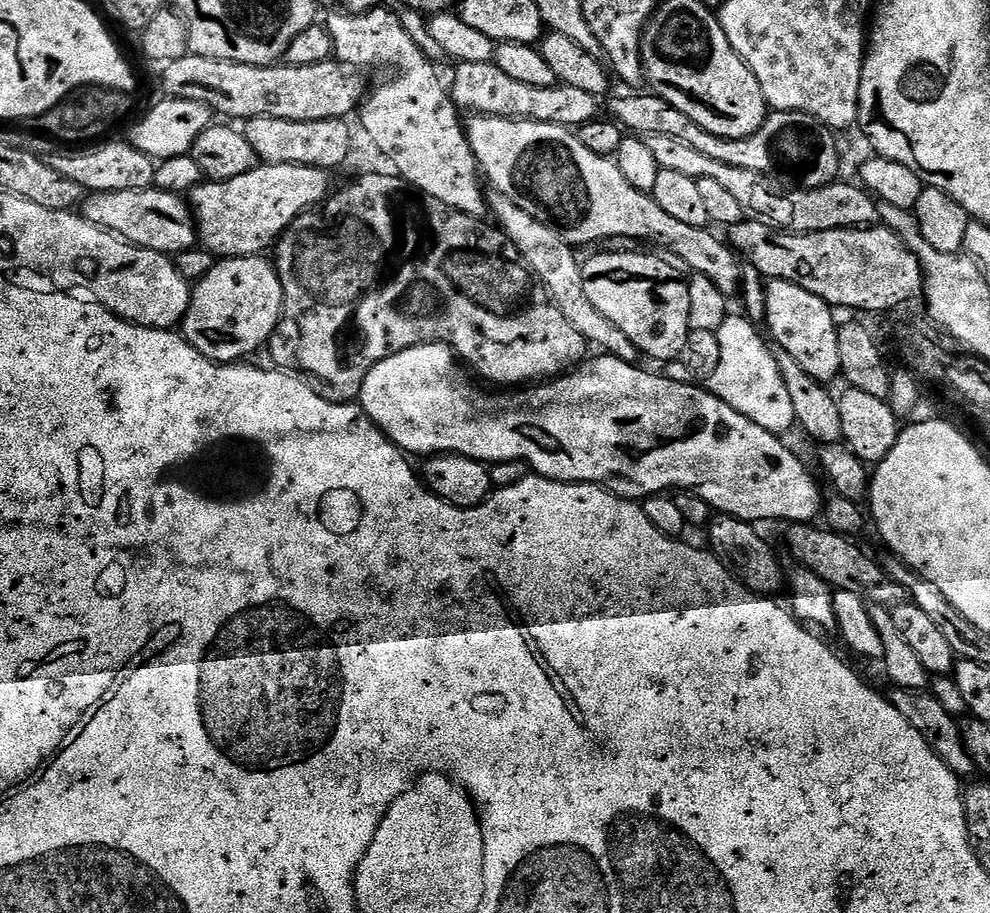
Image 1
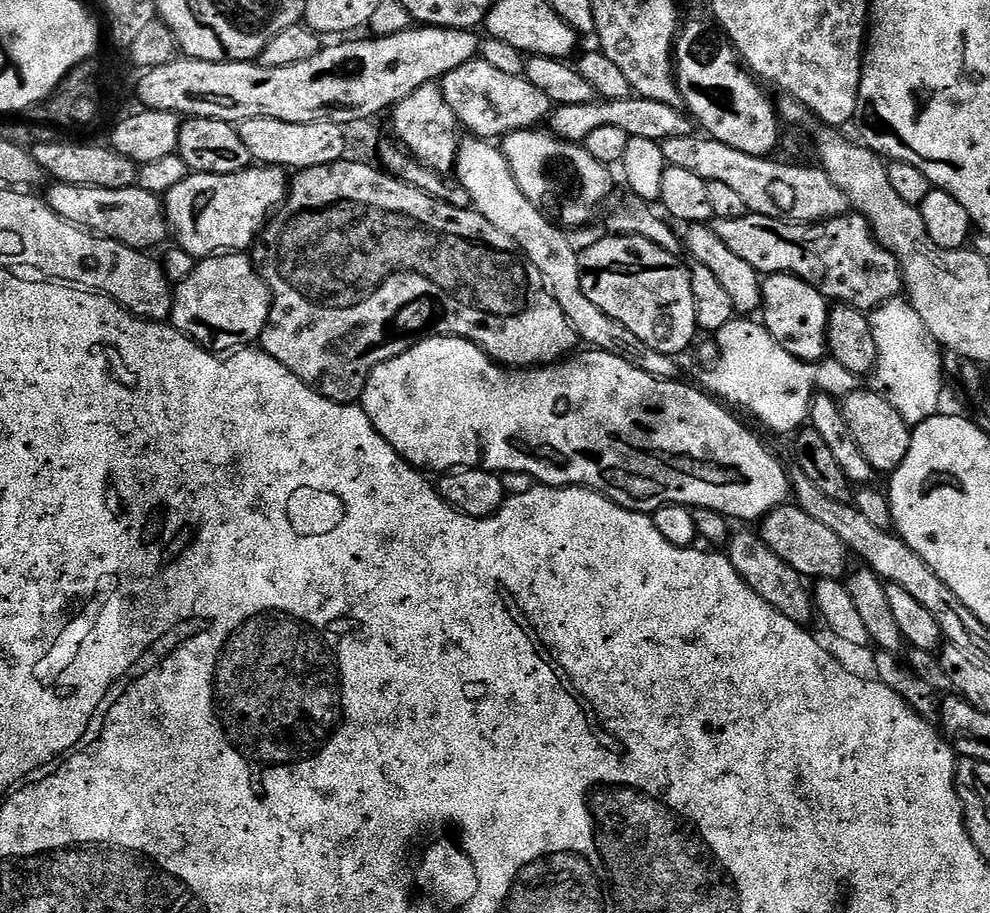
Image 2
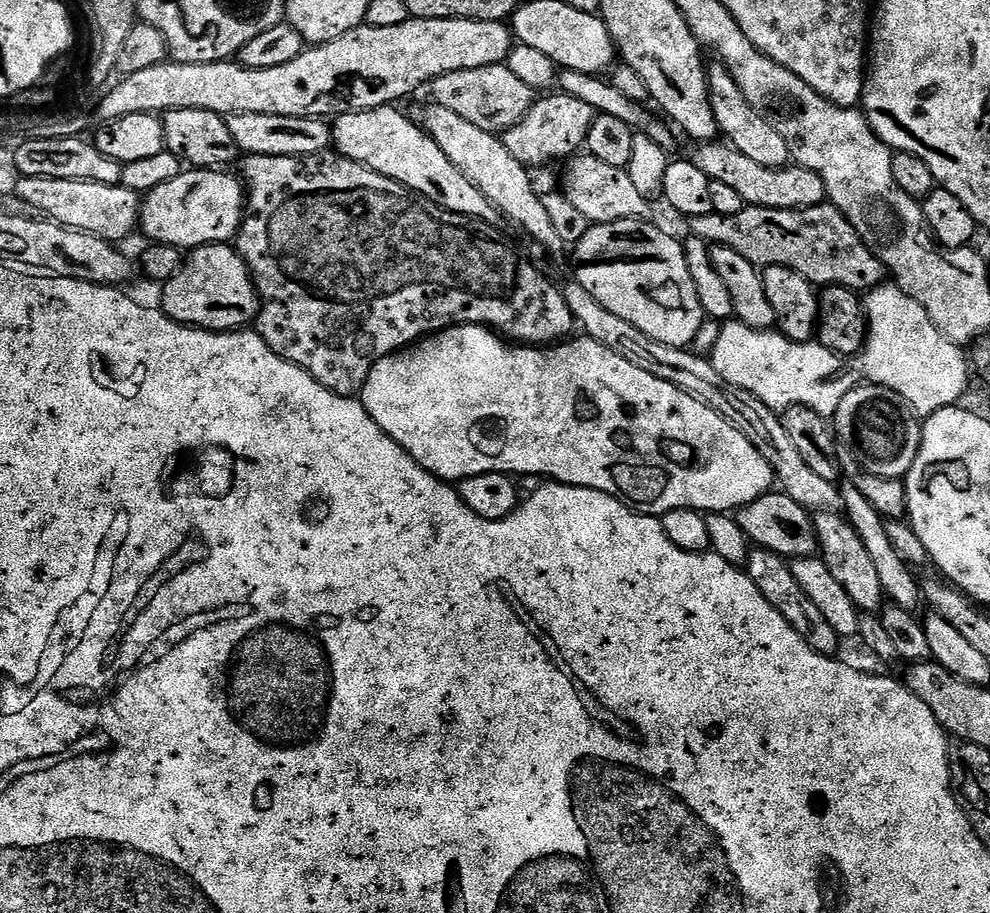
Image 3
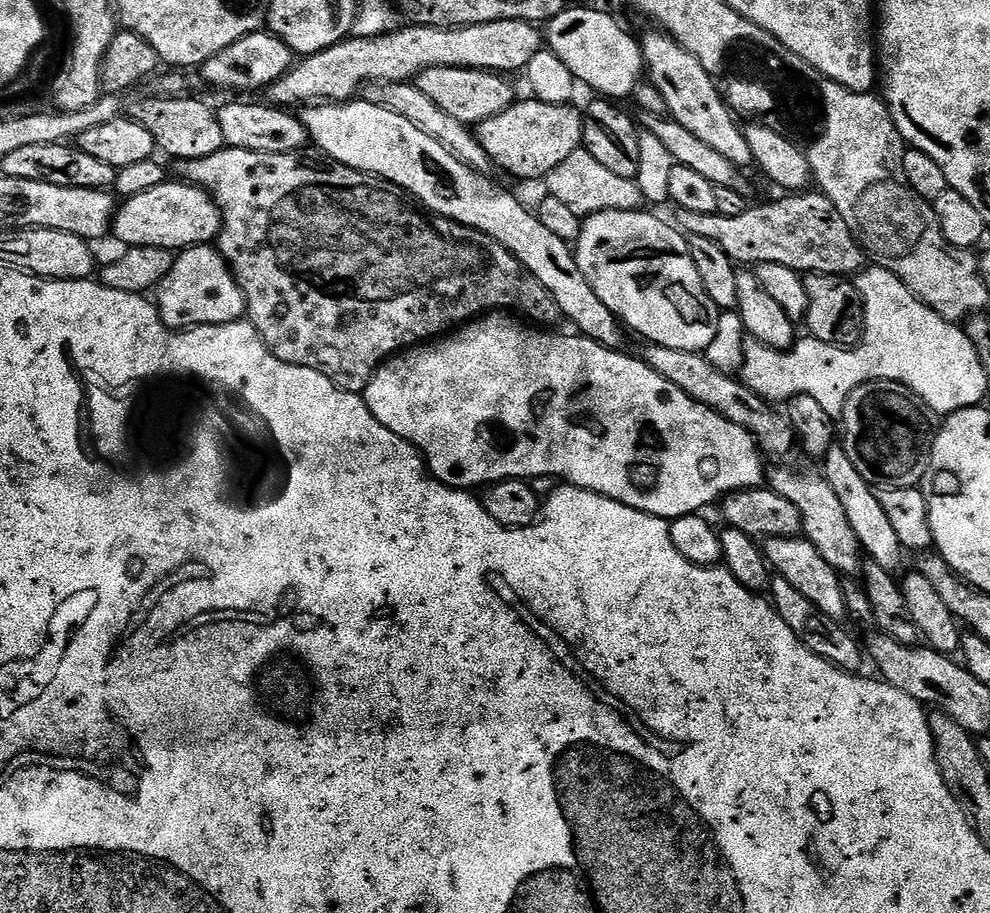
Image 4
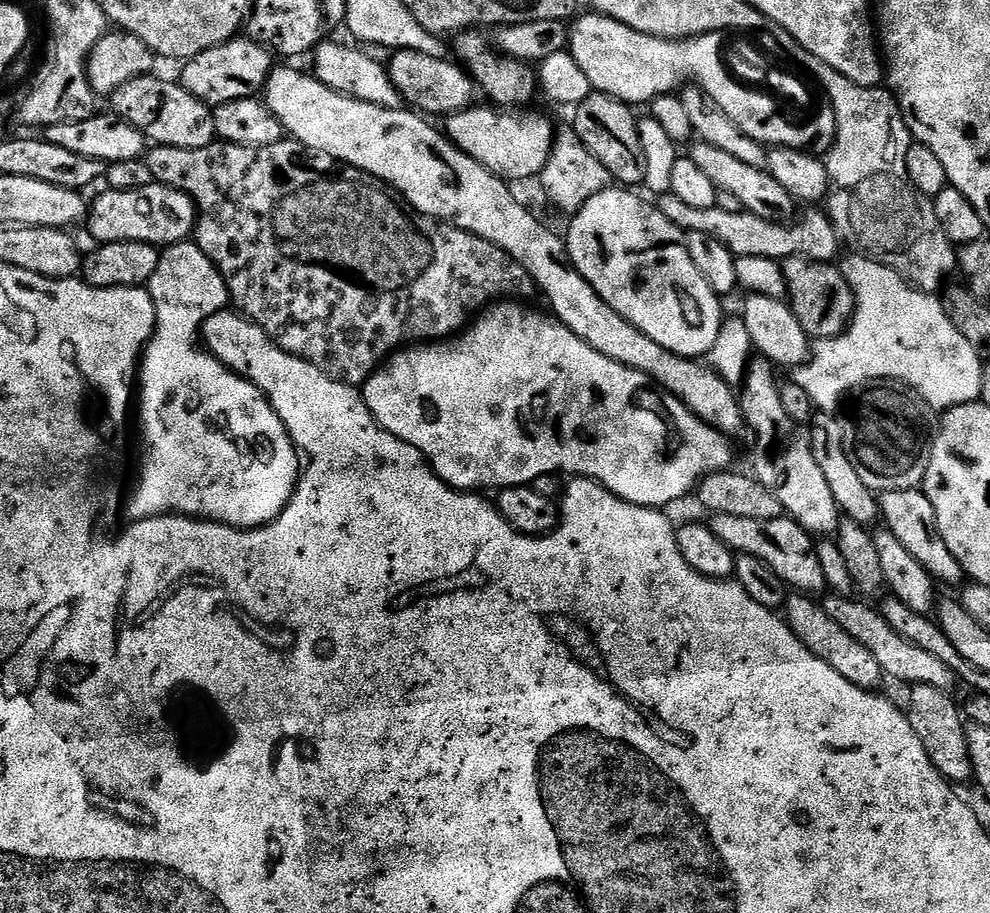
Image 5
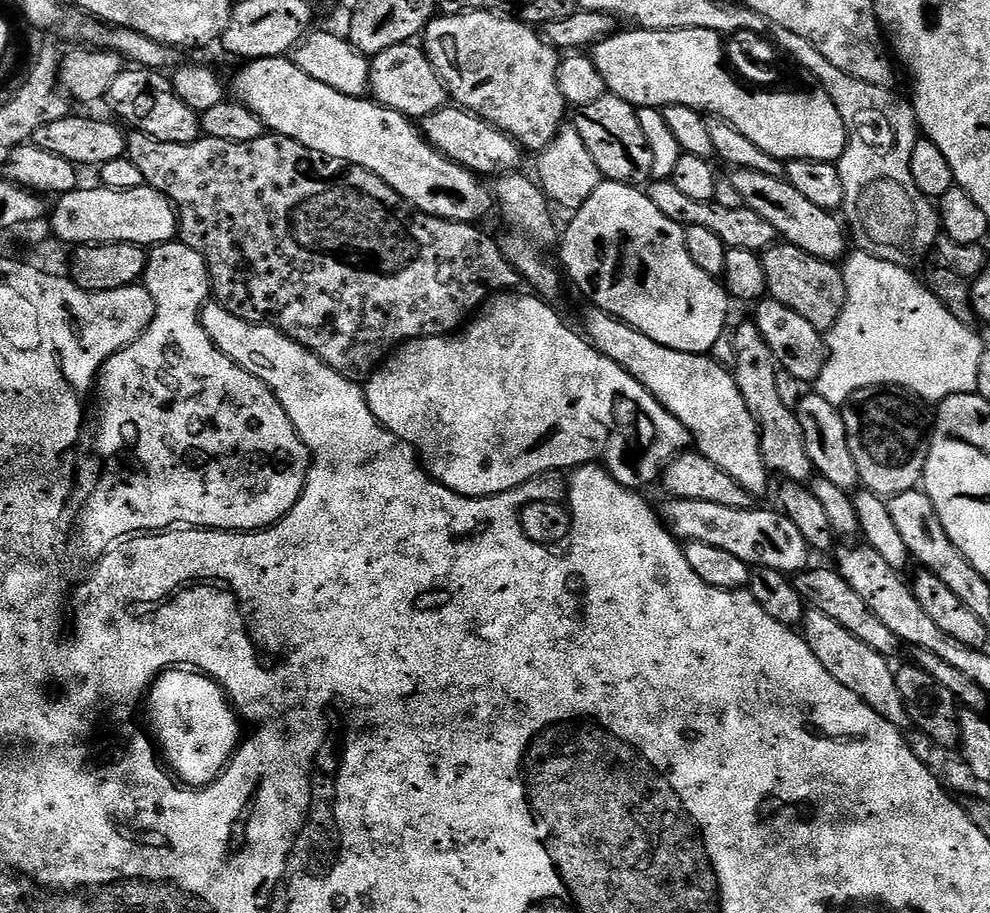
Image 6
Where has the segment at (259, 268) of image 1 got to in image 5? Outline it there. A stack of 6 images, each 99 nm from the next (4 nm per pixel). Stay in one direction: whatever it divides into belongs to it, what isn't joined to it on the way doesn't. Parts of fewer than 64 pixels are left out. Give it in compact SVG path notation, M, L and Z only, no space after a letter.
M194 242L167 245L161 251L158 270L154 270L146 287L156 307L156 330L147 348L160 348L157 332L184 332L184 340L198 340L207 320L230 304L222 274Z

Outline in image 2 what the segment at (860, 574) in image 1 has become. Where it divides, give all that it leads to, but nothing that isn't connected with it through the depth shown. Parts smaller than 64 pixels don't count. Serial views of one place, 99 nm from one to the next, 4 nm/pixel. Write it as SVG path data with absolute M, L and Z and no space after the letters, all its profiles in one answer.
M794 502L779 504L773 512L759 521L758 531L762 542L766 542L766 546L774 550L778 558L782 558L782 562L794 566L794 570L798 570L802 577L840 580L849 571L850 553L842 538L838 538L838 534L833 534L828 527L822 526L822 522L810 518L810 514L806 514L806 510L802 510Z

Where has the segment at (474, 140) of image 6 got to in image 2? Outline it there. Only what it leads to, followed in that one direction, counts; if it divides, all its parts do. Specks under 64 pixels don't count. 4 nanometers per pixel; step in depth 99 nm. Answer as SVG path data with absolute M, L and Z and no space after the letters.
M635 94L621 100L597 98L578 106L562 104L550 117L550 128L554 135L559 140L569 140L572 144L583 145L584 140L590 138L590 133L593 130L599 130L601 126L618 126L618 130L626 130L629 137L650 138L657 142L690 136L694 132L694 121L691 115L685 114L677 105L658 102Z

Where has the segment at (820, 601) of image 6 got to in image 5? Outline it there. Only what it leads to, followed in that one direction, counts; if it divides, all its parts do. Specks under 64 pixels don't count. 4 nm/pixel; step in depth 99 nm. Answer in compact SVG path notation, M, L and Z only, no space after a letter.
M828 594L824 598L825 600L822 600L824 612L830 614L830 618L834 618L834 622L838 622L838 626L842 626L842 630L846 630L846 634L850 634L850 638L862 642L862 646L866 646L866 650L870 650L870 654L874 654L874 659L878 661L878 666L882 666L884 675L889 681L901 680L905 686L914 684L938 686L938 690L943 692L952 692L955 689L955 684L958 684L956 672L950 670L950 666L946 666L946 662L934 658L934 654L929 654L927 650L921 650L920 647L914 646L914 642L906 642L906 638L902 638L902 634L898 634L898 630L894 630L894 626L890 626L890 622L886 622L883 611L876 609L875 612L868 605L871 603L852 596Z

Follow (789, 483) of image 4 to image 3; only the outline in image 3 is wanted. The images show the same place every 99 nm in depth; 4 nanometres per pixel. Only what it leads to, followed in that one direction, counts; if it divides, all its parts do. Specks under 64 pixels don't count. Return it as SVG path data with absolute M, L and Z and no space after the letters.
M834 512L815 513L814 523L818 552L826 570L830 570L838 586L842 586L846 594L850 594L850 602L854 602L861 614L879 613L885 607L886 597L878 578L878 569L874 566L870 553L866 551L866 546L862 546L862 538L858 538L858 534L843 515Z

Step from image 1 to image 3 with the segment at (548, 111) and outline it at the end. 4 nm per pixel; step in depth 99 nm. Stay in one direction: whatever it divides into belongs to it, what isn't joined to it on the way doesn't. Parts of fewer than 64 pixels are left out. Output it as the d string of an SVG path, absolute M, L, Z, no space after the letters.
M507 63L494 66L482 66L478 70L454 70L450 74L442 74L430 85L431 99L437 104L447 106L451 112L468 119L471 124L481 130L503 134L513 128L534 103L534 93L526 82L521 82L508 68Z

